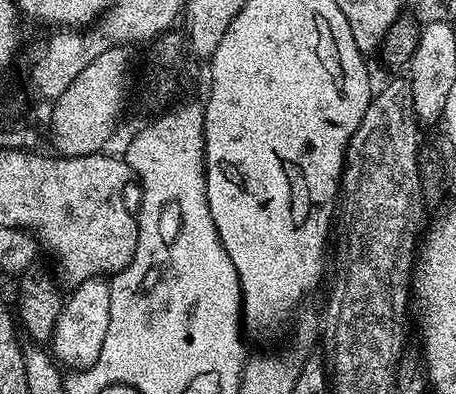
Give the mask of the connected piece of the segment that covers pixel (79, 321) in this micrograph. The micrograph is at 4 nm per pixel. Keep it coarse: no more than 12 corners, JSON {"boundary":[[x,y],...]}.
{"boundary":[[110,280],[73,285],[48,344],[63,369],[100,358]]}

